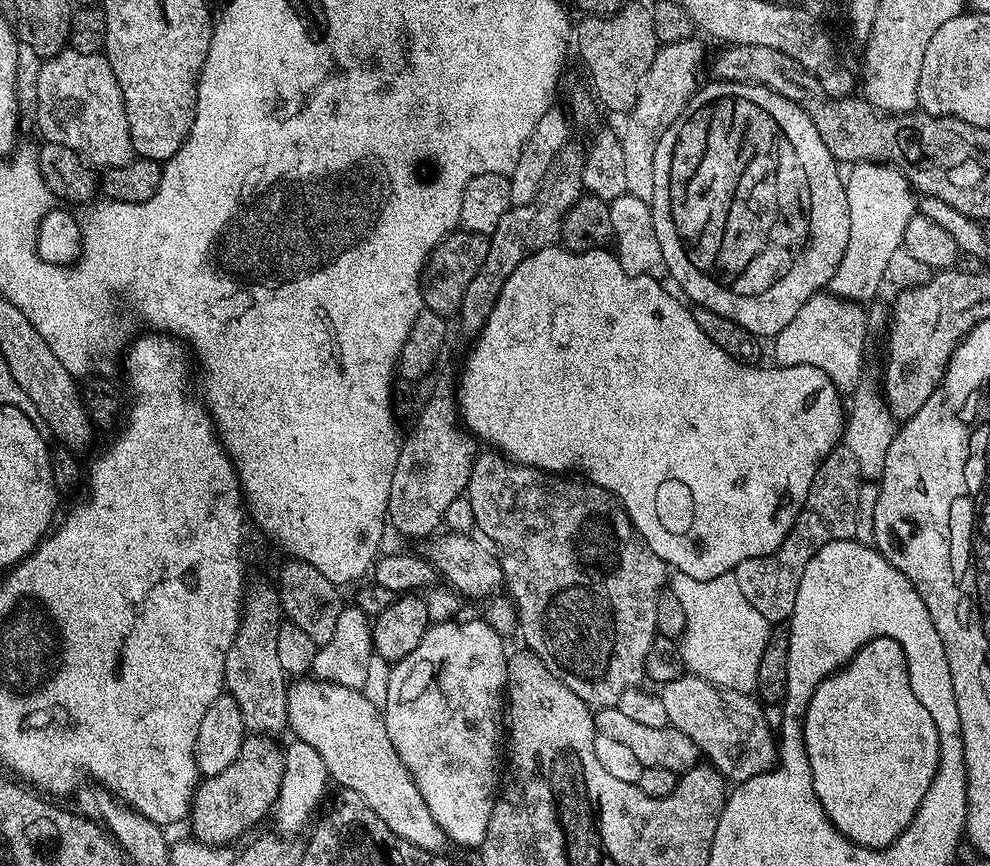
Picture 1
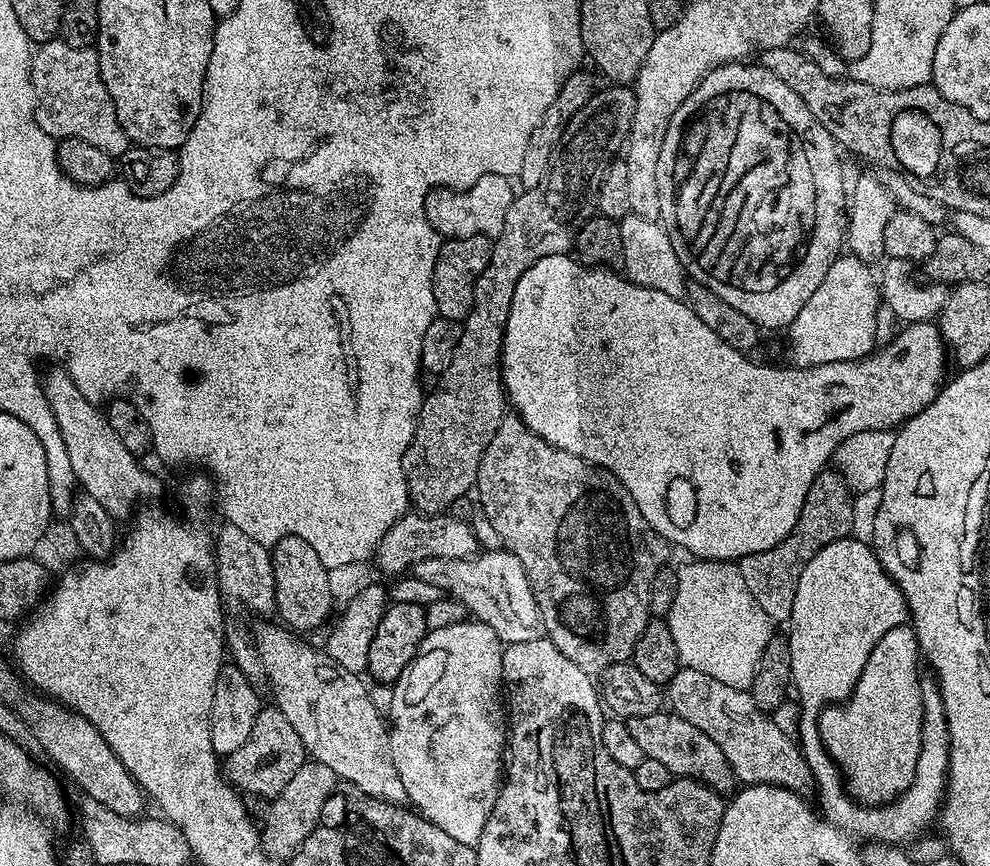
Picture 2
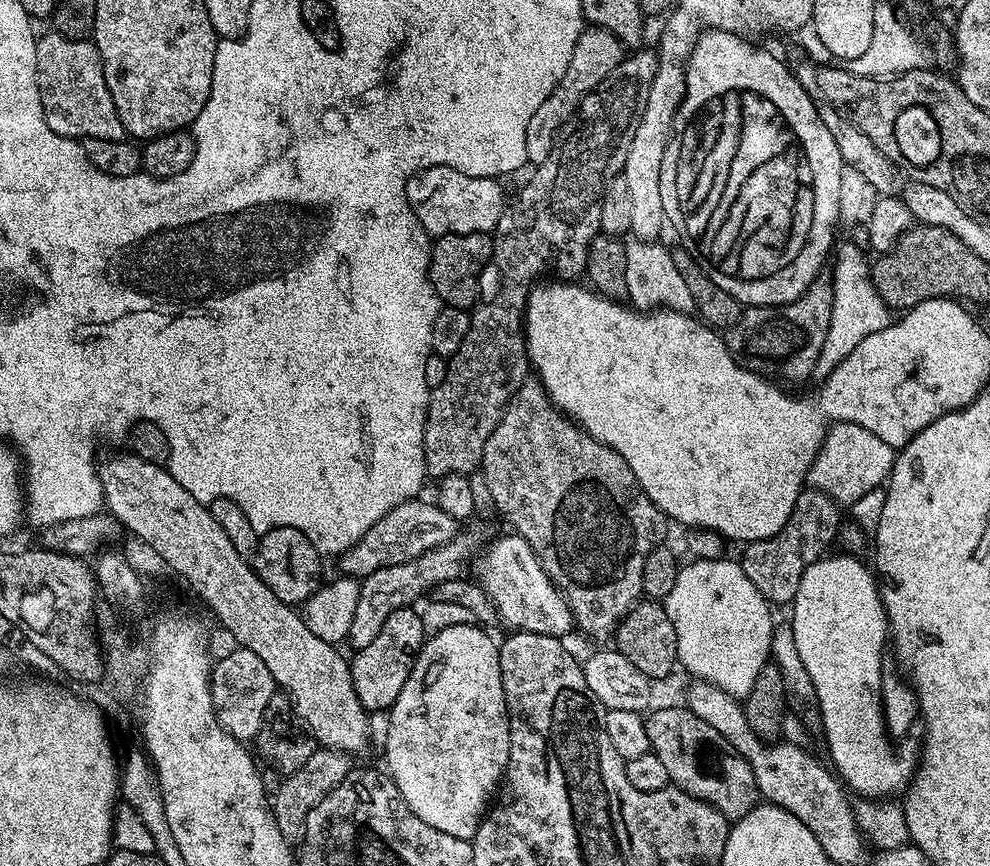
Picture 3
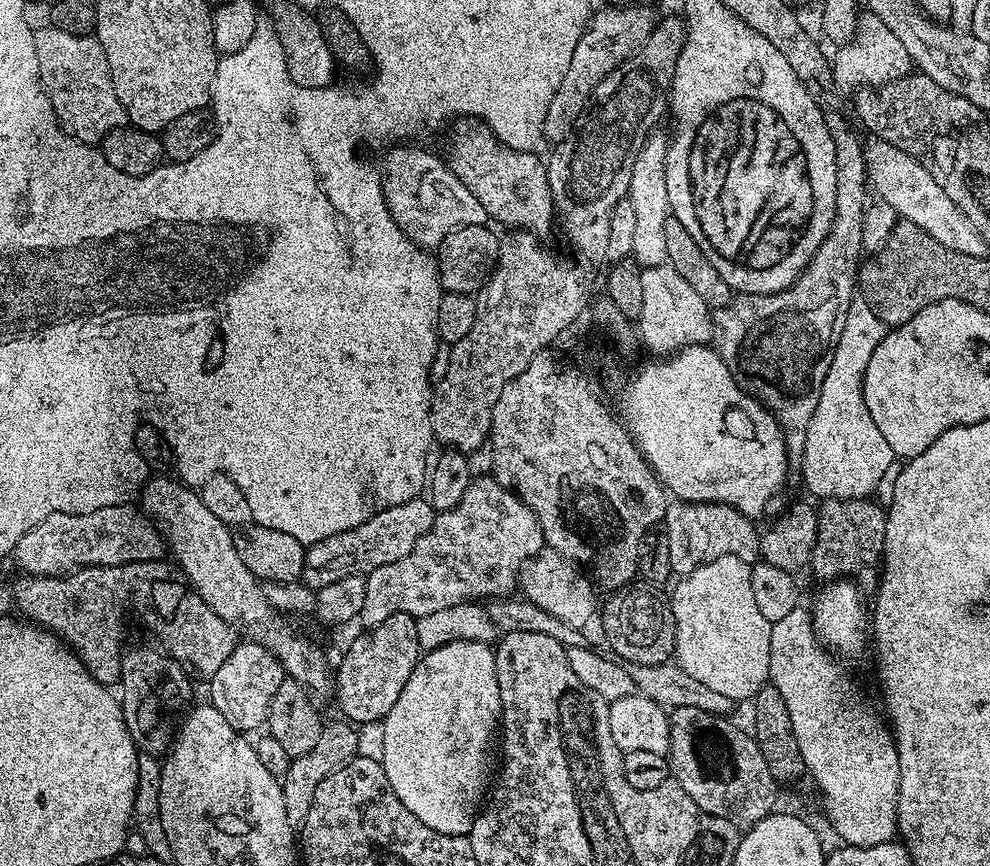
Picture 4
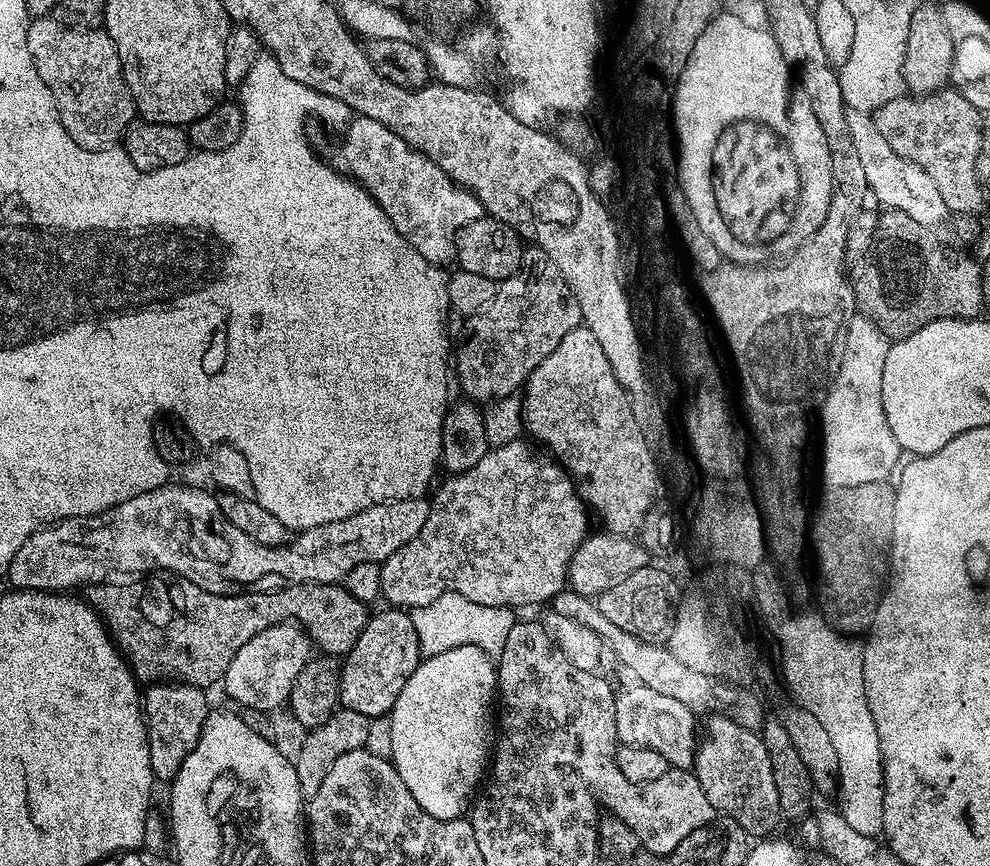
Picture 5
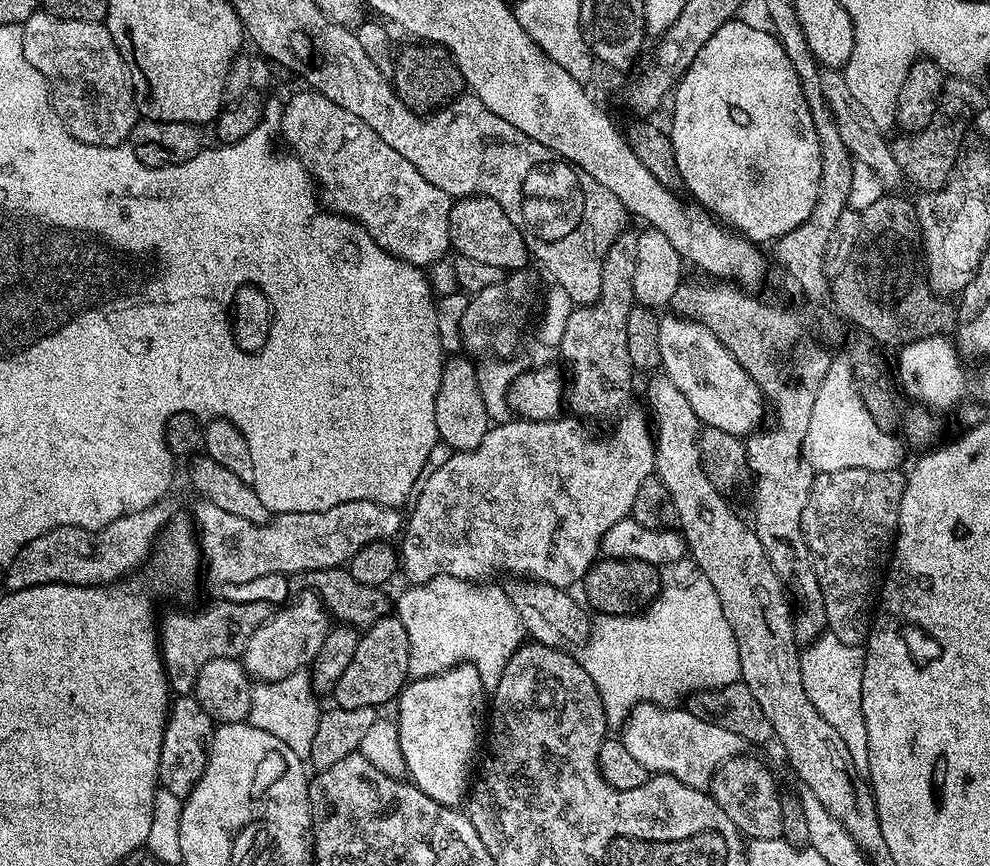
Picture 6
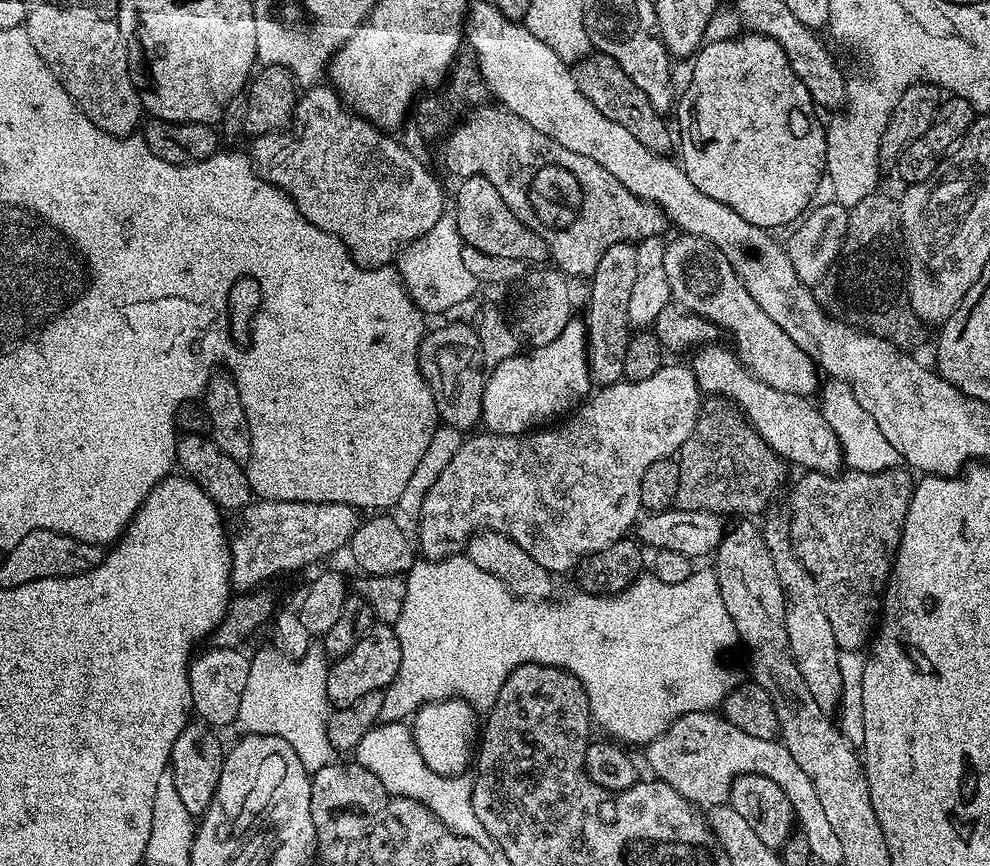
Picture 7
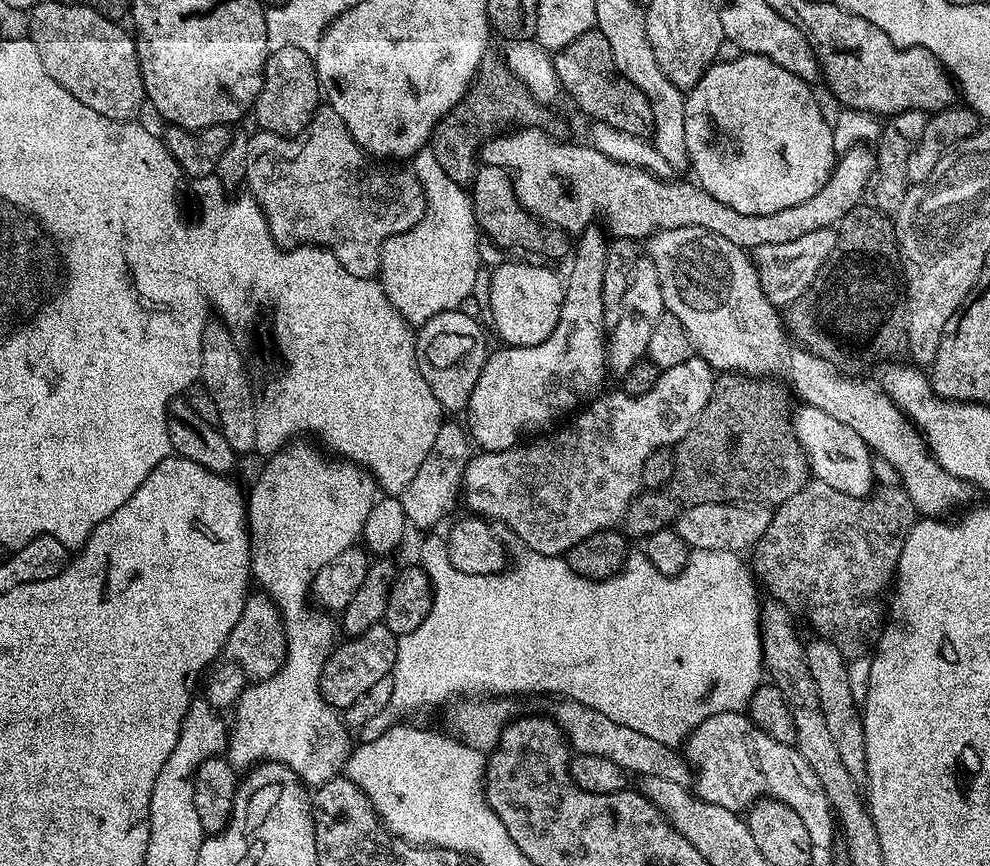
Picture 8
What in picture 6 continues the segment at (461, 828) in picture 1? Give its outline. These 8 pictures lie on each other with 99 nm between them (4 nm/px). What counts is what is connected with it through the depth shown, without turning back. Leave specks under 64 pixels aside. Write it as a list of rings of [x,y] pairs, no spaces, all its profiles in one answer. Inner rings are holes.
[[[456,664],[436,676],[413,679],[400,691],[395,708],[394,719],[407,779],[434,802],[449,806],[459,805],[459,800],[461,803],[469,791],[470,777],[473,775],[474,761],[477,759],[476,743],[479,740],[481,743],[482,729],[486,724],[486,689],[476,667],[473,664]]]

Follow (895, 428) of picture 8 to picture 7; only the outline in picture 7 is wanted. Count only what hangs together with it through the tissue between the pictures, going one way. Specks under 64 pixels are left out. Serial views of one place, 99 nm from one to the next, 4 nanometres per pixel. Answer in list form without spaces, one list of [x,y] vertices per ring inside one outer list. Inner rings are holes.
[[[676,234],[672,241],[669,239],[665,243],[664,257],[673,301],[685,312],[706,318],[725,333],[733,332],[735,356],[754,378],[766,382],[766,386],[774,386],[774,390],[806,397],[811,397],[812,391],[821,387],[822,380],[816,377],[818,367],[815,361],[762,311],[754,298],[750,298],[730,262],[726,262],[713,244],[697,236]]]

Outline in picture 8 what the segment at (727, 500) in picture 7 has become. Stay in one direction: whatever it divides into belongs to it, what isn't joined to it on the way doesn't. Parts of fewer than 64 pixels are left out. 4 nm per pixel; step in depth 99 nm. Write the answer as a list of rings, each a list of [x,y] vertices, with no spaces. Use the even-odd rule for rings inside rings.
[[[720,374],[715,377],[710,402],[696,420],[696,425],[675,445],[676,469],[670,482],[659,490],[644,490],[632,499],[622,521],[622,531],[629,538],[647,538],[669,527],[690,506],[703,504],[759,504],[777,506],[797,494],[809,482],[808,458],[792,429],[788,396],[783,383],[772,378],[743,374]]]

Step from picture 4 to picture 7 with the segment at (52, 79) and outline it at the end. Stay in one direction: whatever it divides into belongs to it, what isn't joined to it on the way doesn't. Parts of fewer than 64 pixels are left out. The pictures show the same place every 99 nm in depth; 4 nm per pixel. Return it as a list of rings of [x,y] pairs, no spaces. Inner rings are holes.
[[[40,4],[37,8],[32,6],[28,9],[28,19],[22,26],[28,32],[34,50],[90,122],[111,136],[133,135],[142,124],[142,105],[140,93],[136,91],[132,76],[128,73],[128,51],[116,21],[98,18],[98,14],[90,14],[90,10],[65,8],[56,4]]]

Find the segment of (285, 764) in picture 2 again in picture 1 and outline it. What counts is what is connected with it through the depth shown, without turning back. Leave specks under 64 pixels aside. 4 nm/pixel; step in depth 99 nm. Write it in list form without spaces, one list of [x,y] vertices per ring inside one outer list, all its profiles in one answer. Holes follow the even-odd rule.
[[[252,734],[242,750],[222,774],[207,777],[197,787],[190,809],[191,835],[202,844],[232,846],[243,832],[248,832],[264,815],[271,813],[282,786],[284,751],[268,734]]]

